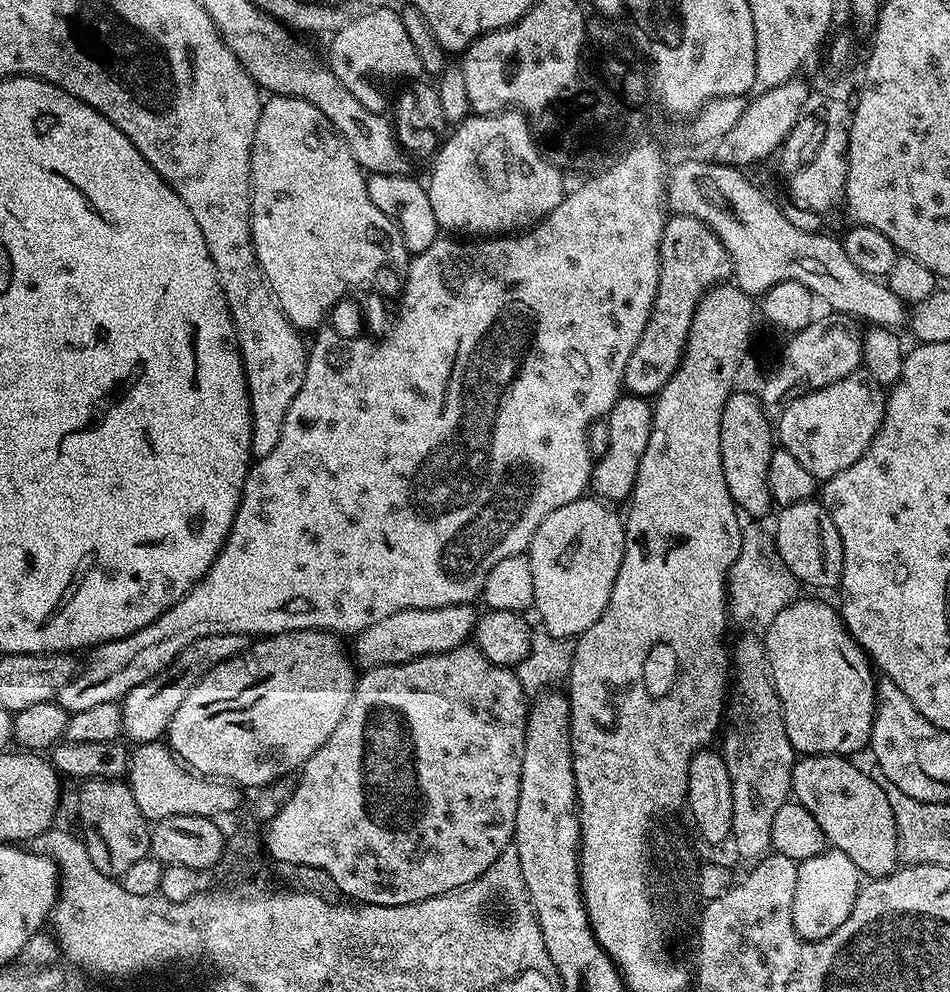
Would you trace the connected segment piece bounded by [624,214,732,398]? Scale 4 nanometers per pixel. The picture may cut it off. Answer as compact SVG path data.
M672 214L665 219L654 306L646 330L642 330L642 338L638 346L634 346L634 354L630 354L630 362L626 362L624 388L631 395L652 398L670 382L684 356L690 322L698 302L717 284L725 283L731 274L732 263L726 246L722 246L719 238L698 218Z

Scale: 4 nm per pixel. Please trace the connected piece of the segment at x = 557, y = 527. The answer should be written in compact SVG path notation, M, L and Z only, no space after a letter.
M588 494L574 502L566 502L566 506L558 506L558 510L554 510L554 514L549 514L546 522L538 526L528 544L526 555L534 574L534 612L540 615L544 623L541 624L543 631L559 640L578 638L590 630L590 626L602 618L606 602L610 602L610 590L614 590L614 578L618 578L624 553L624 521L621 513L616 513L612 508L615 507Z

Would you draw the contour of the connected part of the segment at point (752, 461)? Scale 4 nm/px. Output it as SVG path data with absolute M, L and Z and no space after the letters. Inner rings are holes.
M733 390L722 406L722 426L720 427L720 449L722 450L722 470L730 498L745 517L764 516L774 508L774 501L768 485L770 458L774 451L774 424L769 413L764 411L759 395L755 391Z

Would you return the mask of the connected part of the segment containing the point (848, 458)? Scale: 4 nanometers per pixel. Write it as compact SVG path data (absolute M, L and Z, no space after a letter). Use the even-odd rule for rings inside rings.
M854 371L822 390L814 390L790 402L778 416L779 443L794 454L817 481L834 478L834 474L842 474L846 466L854 466L854 462L866 454L884 421L885 399L885 389L874 382L868 372Z

